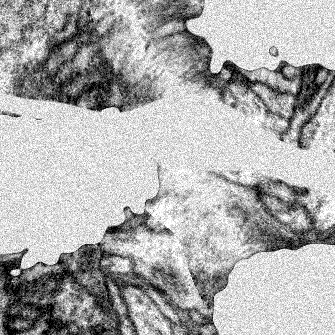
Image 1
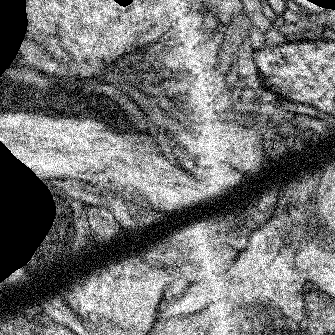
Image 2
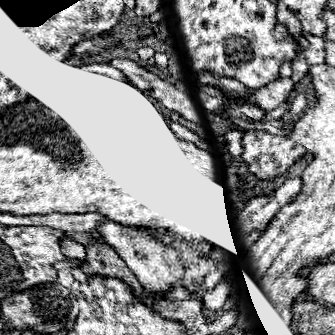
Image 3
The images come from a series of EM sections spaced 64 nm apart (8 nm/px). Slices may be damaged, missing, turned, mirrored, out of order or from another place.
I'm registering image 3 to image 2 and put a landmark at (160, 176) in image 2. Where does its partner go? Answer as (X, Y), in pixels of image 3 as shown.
(87, 181)

